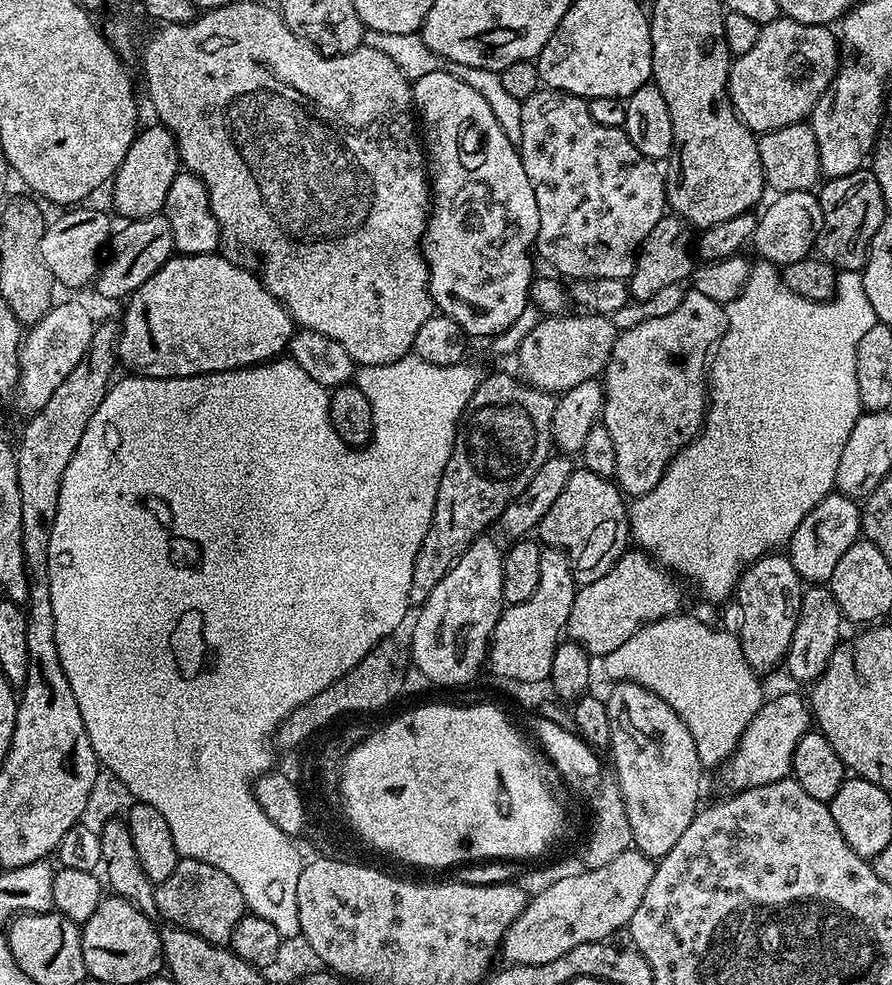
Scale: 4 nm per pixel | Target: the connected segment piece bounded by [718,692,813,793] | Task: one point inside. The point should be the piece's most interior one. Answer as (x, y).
(764, 753)

